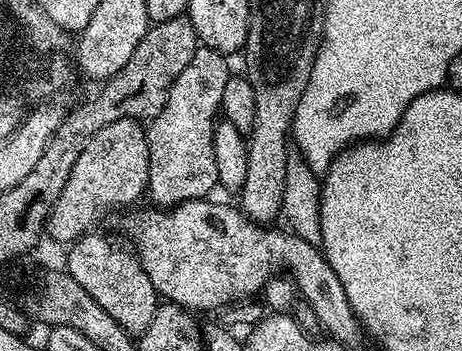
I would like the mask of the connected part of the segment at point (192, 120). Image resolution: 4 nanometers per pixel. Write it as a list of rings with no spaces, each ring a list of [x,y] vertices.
[[[204,45],[198,46],[195,57],[187,61],[187,69],[175,77],[169,90],[167,105],[148,124],[147,138],[149,140],[149,185],[148,198],[153,198],[158,208],[168,209],[178,203],[186,203],[192,199],[204,199],[212,196],[213,187],[218,186],[217,170],[215,169],[215,145],[213,144],[213,129],[219,119],[223,88],[231,74],[230,60],[220,55],[215,49]]]

